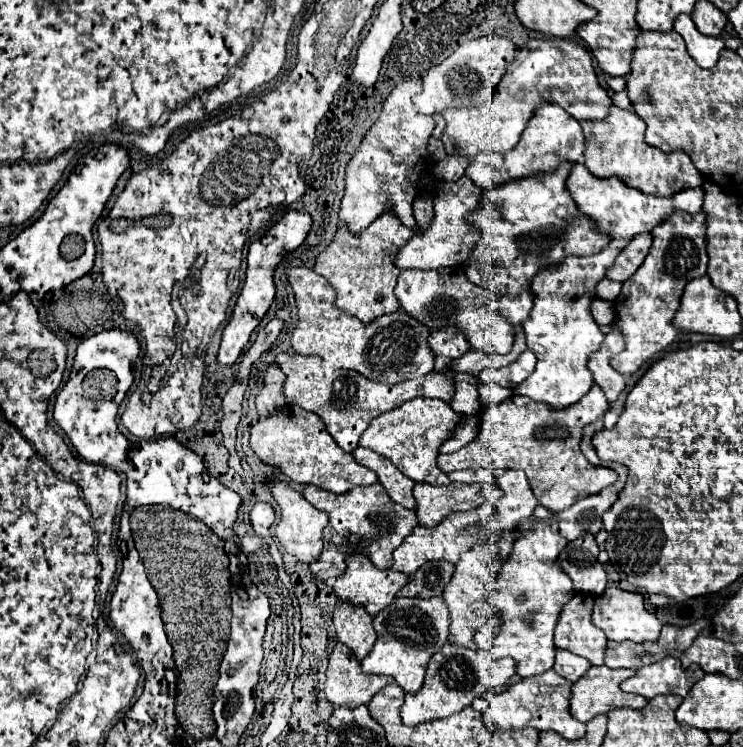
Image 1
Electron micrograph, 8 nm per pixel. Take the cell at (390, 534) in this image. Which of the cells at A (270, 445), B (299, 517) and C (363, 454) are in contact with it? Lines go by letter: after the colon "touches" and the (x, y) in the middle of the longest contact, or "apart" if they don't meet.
A: touches (337, 492)
B: touches (323, 528)
C: touches (392, 499)

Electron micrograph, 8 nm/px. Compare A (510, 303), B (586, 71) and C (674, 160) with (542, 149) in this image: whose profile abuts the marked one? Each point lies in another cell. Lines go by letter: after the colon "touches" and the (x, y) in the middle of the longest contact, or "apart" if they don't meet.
A: touches (532, 174)
B: touches (526, 125)
C: touches (583, 141)

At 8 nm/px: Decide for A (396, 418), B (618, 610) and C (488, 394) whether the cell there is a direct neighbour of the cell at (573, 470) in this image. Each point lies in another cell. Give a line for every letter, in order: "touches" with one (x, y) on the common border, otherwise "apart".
A: touches (438, 465)
B: apart
C: touches (495, 404)

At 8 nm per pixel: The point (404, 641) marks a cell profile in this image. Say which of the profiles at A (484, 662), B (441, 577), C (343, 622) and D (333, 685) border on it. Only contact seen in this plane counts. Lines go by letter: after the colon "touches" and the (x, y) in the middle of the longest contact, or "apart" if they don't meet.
A: touches (425, 669)
B: touches (418, 597)
C: touches (374, 641)
D: touches (372, 673)

